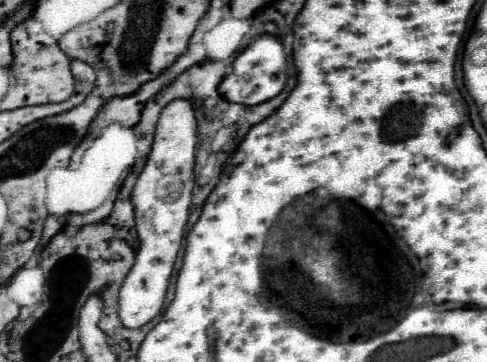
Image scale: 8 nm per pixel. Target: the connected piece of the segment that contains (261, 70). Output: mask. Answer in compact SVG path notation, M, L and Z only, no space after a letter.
M259 36L255 42L251 42L233 62L233 74L225 76L225 80L219 86L219 92L229 102L239 102L247 106L261 104L265 100L271 100L277 96L285 82L287 82L287 56L281 42L275 36Z

